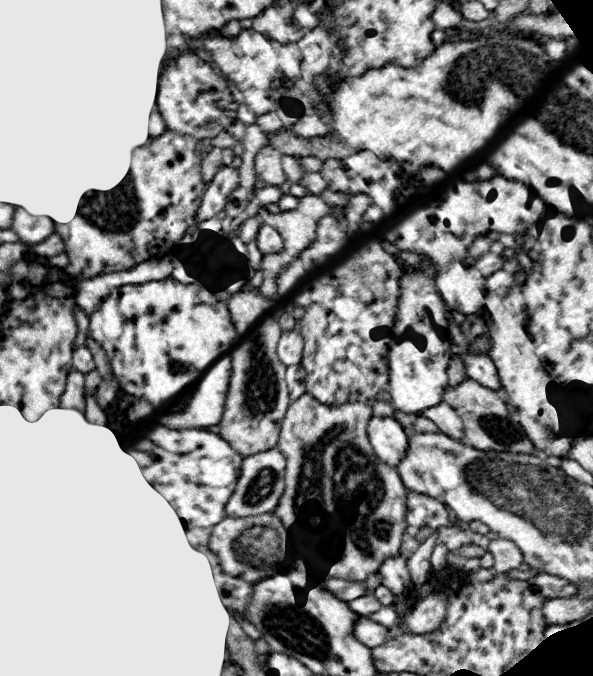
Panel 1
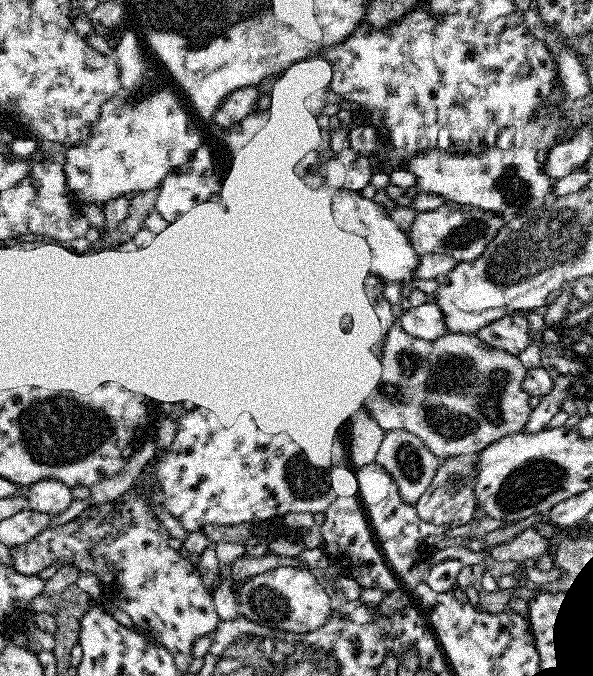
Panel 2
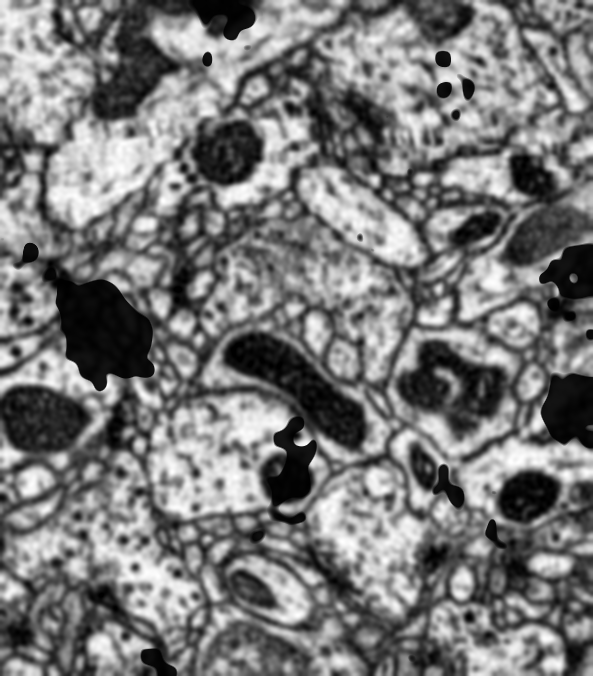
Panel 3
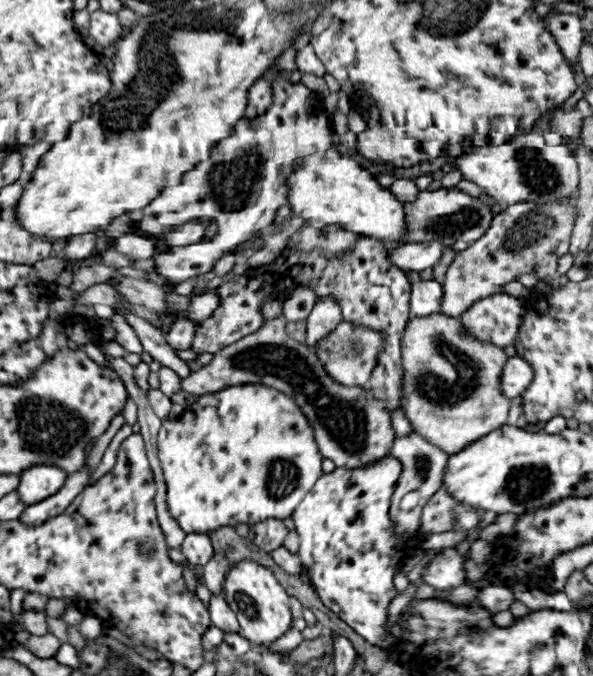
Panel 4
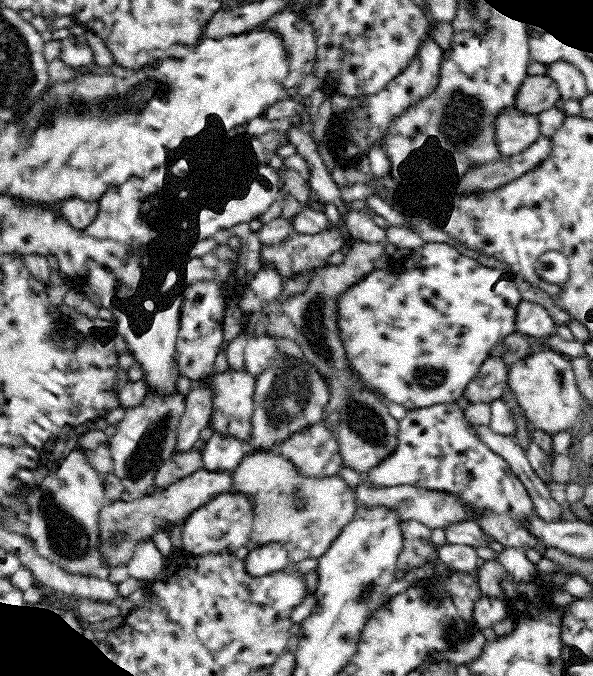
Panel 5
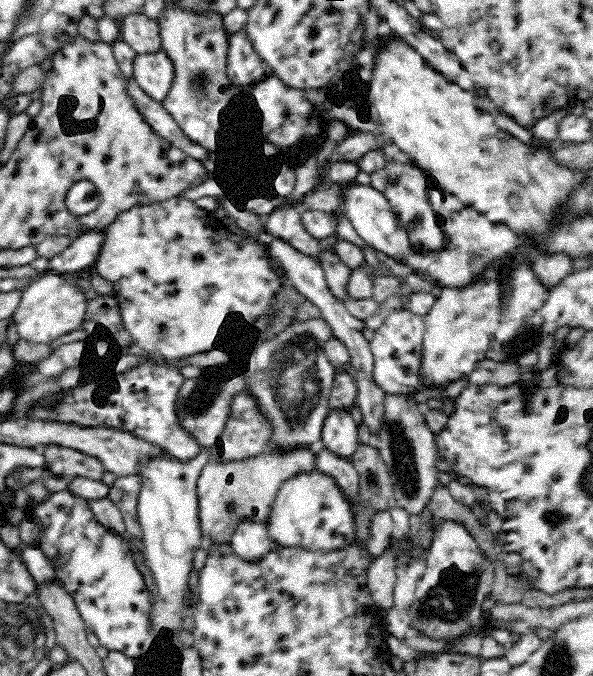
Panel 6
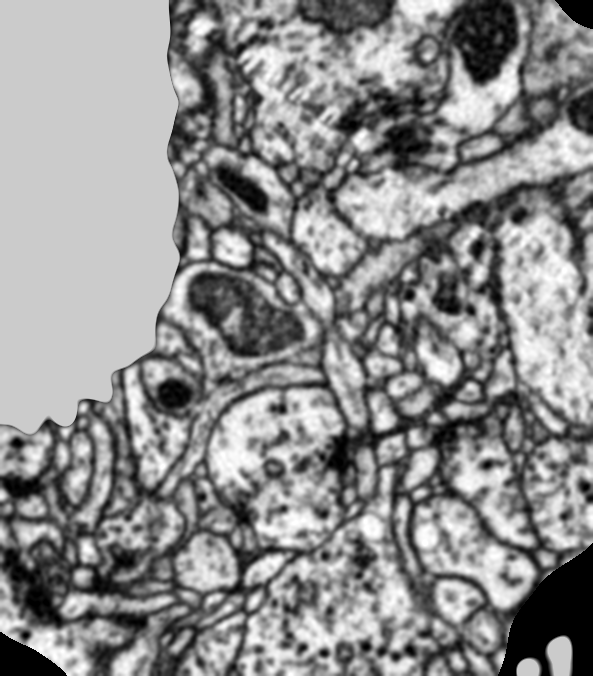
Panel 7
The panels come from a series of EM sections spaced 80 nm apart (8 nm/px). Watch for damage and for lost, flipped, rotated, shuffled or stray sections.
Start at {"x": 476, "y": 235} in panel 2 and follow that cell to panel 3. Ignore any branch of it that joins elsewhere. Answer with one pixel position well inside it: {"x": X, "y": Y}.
{"x": 476, "y": 228}

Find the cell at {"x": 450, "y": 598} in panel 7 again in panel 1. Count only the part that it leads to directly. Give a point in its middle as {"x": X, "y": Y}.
{"x": 33, "y": 221}

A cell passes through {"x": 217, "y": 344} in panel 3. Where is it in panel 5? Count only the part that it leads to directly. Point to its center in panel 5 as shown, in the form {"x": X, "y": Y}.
{"x": 369, "y": 434}

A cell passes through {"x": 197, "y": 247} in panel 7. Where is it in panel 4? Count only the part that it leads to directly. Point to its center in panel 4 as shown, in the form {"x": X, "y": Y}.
{"x": 524, "y": 237}

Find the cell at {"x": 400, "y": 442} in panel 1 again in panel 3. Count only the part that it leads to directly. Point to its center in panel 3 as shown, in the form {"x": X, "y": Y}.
{"x": 433, "y": 312}

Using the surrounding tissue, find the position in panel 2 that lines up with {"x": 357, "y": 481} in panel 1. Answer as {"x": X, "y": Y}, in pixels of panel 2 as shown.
{"x": 455, "y": 371}

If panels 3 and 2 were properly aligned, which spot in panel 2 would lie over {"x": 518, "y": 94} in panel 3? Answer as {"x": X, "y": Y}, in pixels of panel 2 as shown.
{"x": 522, "y": 85}

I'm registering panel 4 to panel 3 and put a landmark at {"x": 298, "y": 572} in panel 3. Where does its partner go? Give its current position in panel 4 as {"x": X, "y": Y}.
{"x": 284, "y": 581}

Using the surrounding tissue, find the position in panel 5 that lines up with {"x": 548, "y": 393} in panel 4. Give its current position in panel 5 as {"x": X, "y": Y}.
{"x": 264, "y": 601}

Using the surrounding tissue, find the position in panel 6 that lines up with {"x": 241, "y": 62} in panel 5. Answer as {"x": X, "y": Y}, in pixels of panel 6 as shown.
{"x": 421, "y": 94}

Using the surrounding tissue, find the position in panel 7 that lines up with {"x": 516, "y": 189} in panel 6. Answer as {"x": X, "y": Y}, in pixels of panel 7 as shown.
{"x": 528, "y": 219}

